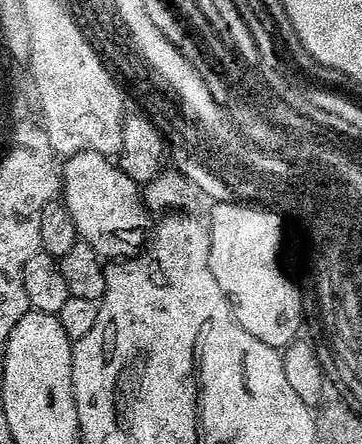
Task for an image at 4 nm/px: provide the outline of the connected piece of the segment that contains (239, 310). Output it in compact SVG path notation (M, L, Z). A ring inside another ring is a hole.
M220 200L212 203L209 210L207 225L209 227L209 265L219 268L222 279L238 278L245 282L250 278L261 286L225 286L225 295L229 301L229 307L255 340L263 340L263 344L284 348L298 337L301 330L301 294L297 291L298 283L294 279L282 276L277 271L277 262L274 262L277 249L278 220L273 218L271 209L262 208L257 204L242 204L241 202L222 202Z

